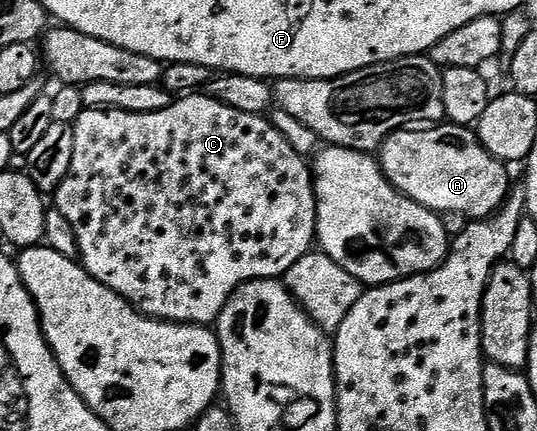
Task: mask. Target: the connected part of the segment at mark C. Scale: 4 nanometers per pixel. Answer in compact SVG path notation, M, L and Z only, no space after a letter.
M194 91L189 95L182 95L177 99L171 100L170 106L164 111L148 111L147 113L133 113L132 111L124 111L123 109L83 108L81 110L82 114L76 119L73 118L72 121L74 138L76 139L75 145L72 146L72 167L68 167L68 175L64 179L64 183L60 183L60 187L52 195L52 205L53 208L60 211L60 215L64 215L64 219L68 219L68 223L72 223L72 231L76 231L78 256L82 268L87 269L97 281L104 283L104 287L121 293L122 298L127 303L134 306L139 313L145 313L147 317L153 317L159 321L177 321L179 325L204 325L210 327L217 322L218 317L222 314L222 308L228 303L230 296L232 296L245 281L285 278L286 272L302 257L305 257L307 253L311 252L318 231L318 216L316 215L318 200L314 194L314 174L311 166L308 164L307 158L303 156L303 154L295 151L292 143L288 143L288 139L284 139L284 135L269 119L265 116L257 117L256 115L248 115L248 111L236 111L236 107L228 107L223 101L218 101L209 95L203 95L203 97L201 97L202 95L201 92Z

